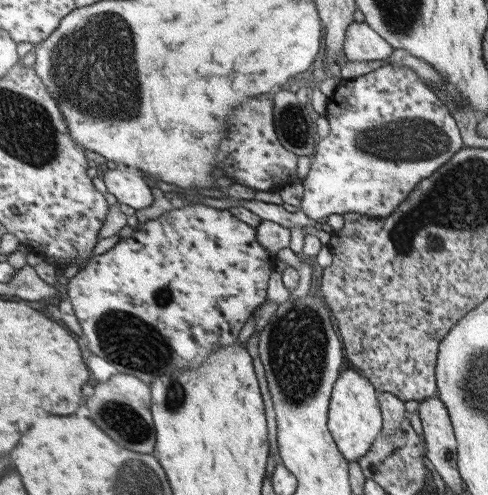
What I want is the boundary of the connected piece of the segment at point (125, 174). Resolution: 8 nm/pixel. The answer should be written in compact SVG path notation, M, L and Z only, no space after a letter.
M129 168L108 169L103 175L108 193L116 197L118 204L128 204L135 210L152 204L150 186L140 176L130 174Z

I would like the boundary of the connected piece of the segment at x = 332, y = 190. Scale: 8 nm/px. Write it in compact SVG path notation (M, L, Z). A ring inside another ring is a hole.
M387 64L378 69L356 77L343 81L337 85L334 94L328 98L327 101L326 118L329 122L330 133L326 138L318 138L318 145L314 155L311 156L311 167L308 175L303 180L304 195L299 208L313 223L321 223L325 221L330 214L346 213L362 213L370 217L378 217L385 219L387 216L393 214L394 211L399 210L402 202L406 200L410 192L416 191L422 180L429 179L440 167L449 163L451 159L464 147L464 140L462 140L460 129L458 128L456 118L452 116L450 108L437 96L437 93L429 87L419 76L419 74L412 68L401 66L398 64Z

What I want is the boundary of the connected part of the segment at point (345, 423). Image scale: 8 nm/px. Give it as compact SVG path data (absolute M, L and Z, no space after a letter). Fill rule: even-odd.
M350 369L342 372L338 378L338 392L334 392L334 408L329 408L329 411L330 428L334 428L334 436L338 436L337 447L342 448L347 461L358 461L371 449L382 430L380 407L376 390L366 378Z

